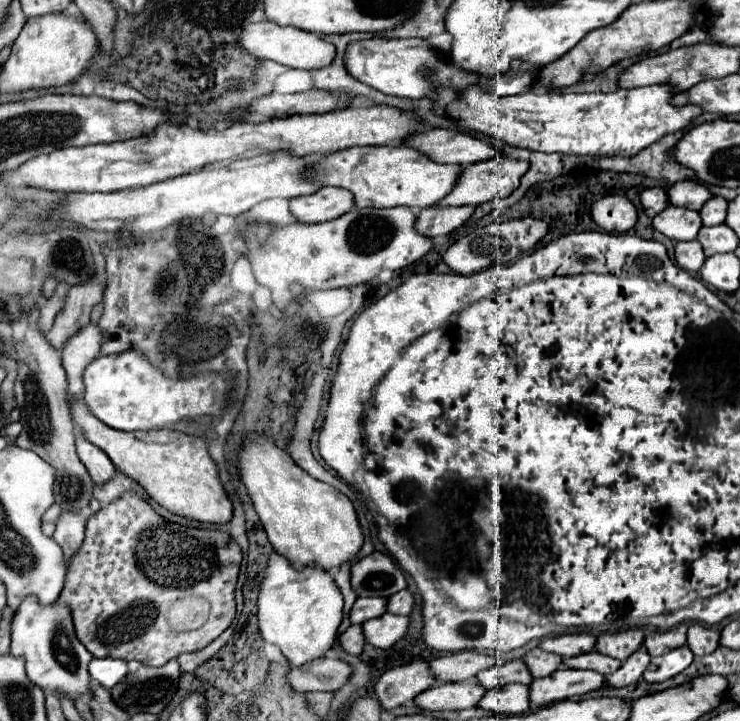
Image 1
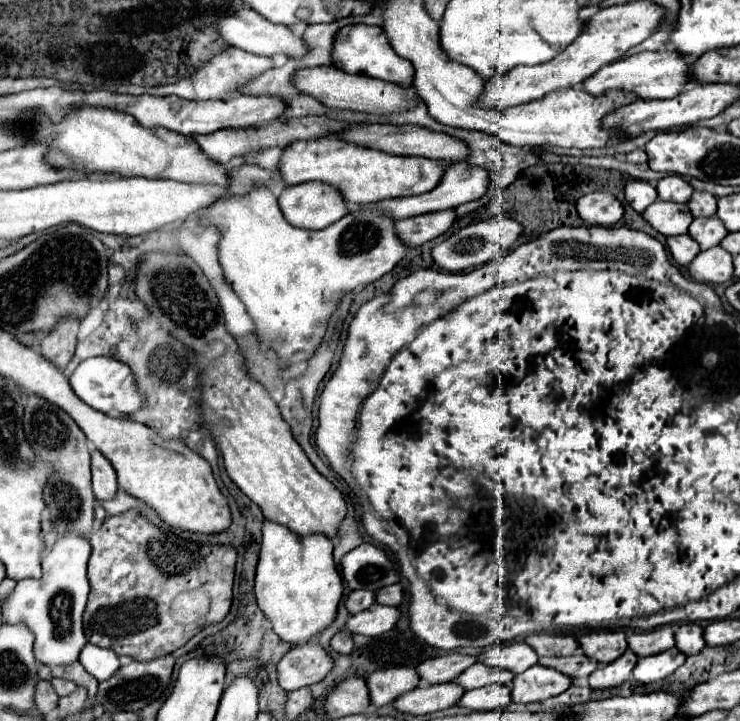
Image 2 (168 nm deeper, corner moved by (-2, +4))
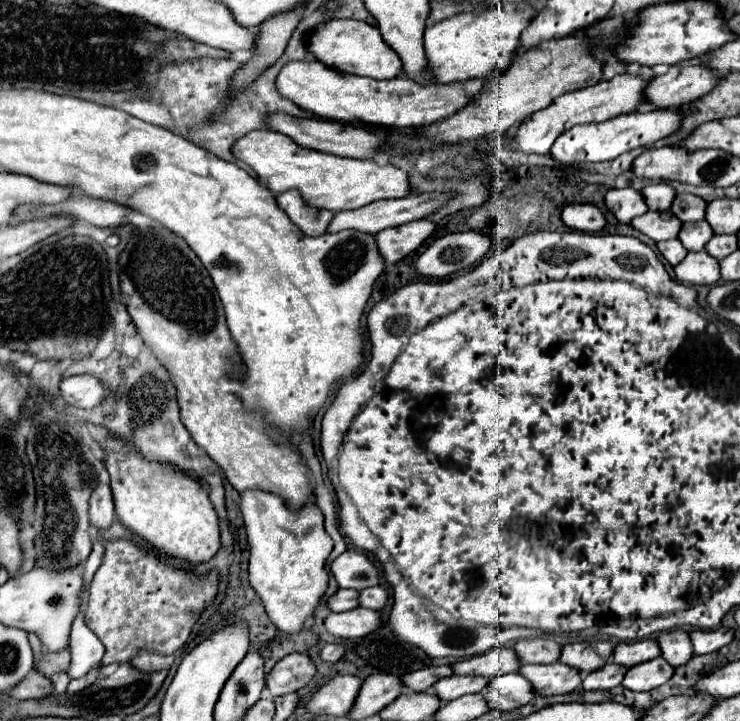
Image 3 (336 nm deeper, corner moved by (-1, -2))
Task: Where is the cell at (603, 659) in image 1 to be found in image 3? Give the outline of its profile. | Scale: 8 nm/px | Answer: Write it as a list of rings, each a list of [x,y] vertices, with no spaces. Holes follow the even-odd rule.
[[[564,663],[550,665],[522,665],[520,673],[532,683],[532,687],[540,695],[560,695],[572,693],[582,685],[582,673],[576,667],[568,667]]]

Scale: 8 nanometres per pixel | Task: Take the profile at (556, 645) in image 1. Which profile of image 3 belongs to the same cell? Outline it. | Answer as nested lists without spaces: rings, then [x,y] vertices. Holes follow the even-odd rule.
[[[522,639],[514,643],[516,653],[520,655],[520,663],[556,663],[560,659],[562,645],[554,639]]]

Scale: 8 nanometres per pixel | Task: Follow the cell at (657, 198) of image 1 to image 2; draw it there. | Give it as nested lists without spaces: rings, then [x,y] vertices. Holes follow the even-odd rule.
[[[627,181],[623,193],[625,193],[625,201],[637,213],[641,213],[645,207],[649,207],[657,199],[655,187],[651,183],[645,183],[645,181]]]

